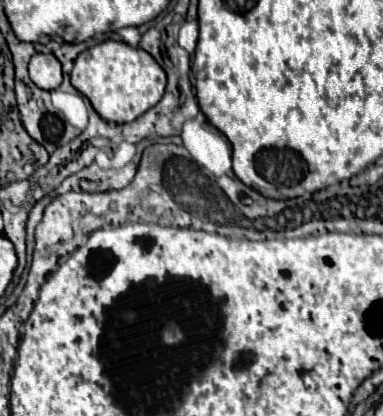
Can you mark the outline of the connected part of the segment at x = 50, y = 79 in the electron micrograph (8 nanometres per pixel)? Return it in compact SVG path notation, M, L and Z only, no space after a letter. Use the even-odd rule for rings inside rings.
M37 53L29 61L29 77L31 81L45 91L53 91L61 85L63 73L61 73L61 63L57 61L55 55L43 55Z

